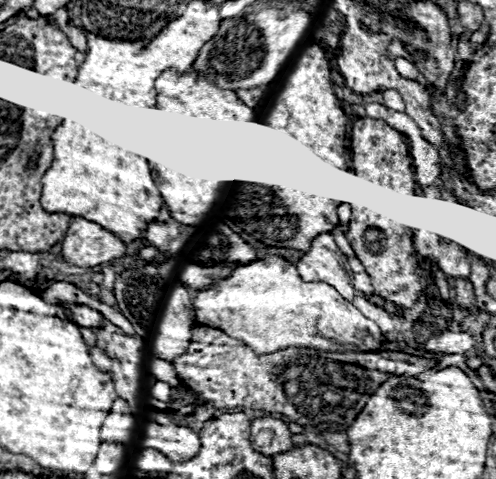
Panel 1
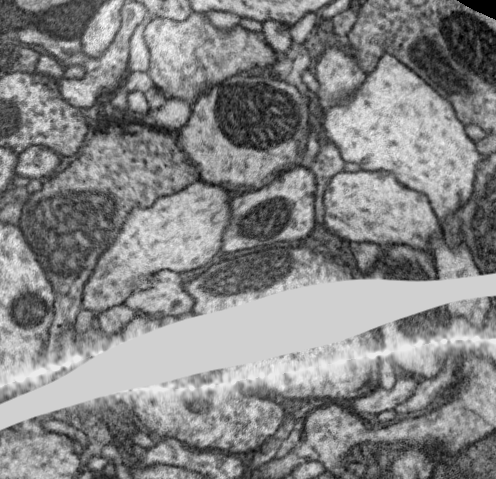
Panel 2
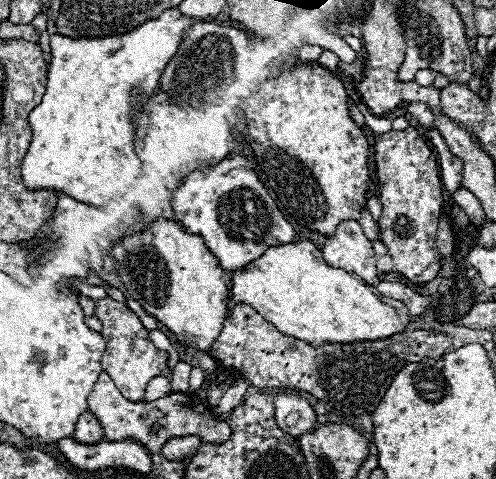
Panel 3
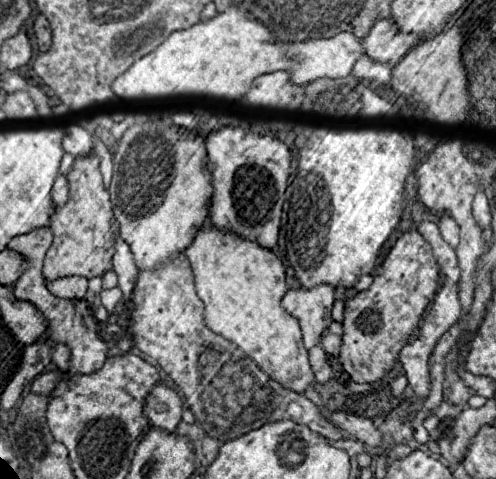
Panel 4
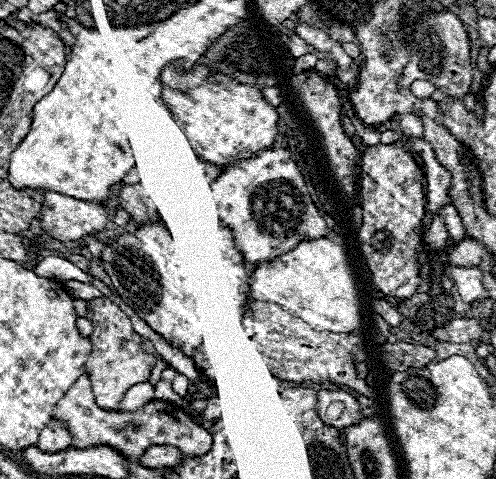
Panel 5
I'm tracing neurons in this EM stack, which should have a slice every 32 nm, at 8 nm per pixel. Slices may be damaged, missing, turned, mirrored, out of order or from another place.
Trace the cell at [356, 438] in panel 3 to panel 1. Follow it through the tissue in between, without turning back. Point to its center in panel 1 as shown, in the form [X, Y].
[307, 476]

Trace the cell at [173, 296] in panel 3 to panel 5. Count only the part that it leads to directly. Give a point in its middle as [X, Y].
[162, 281]

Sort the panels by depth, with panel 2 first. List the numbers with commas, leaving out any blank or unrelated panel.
2, 4, 1, 5, 3

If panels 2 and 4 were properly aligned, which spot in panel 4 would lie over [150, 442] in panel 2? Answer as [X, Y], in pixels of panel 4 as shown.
[402, 377]

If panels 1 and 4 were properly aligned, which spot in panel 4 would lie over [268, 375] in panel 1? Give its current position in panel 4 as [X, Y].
[199, 351]

